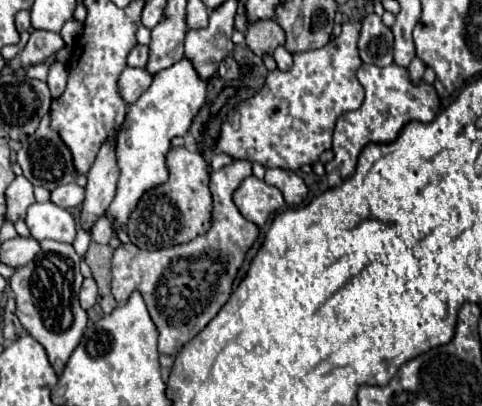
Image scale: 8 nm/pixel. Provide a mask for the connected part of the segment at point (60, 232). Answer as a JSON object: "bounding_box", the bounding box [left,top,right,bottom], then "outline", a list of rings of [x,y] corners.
{"bounding_box":[26,202,76,244],"outline":[[[34,202],[28,208],[26,224],[30,228],[32,238],[36,240],[56,240],[72,244],[76,236],[76,222],[68,210],[52,204],[52,202]]]}

